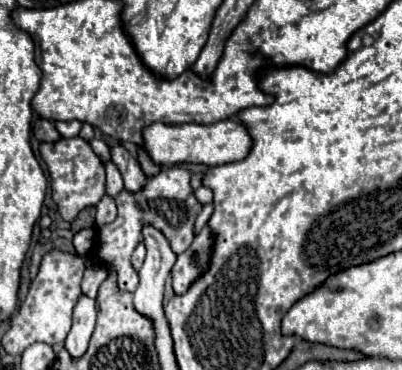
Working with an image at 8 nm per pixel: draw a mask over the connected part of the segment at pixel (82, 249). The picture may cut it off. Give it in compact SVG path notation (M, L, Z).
M83 229L76 233L73 238L73 245L80 255L89 253L95 245L96 233L91 229Z

